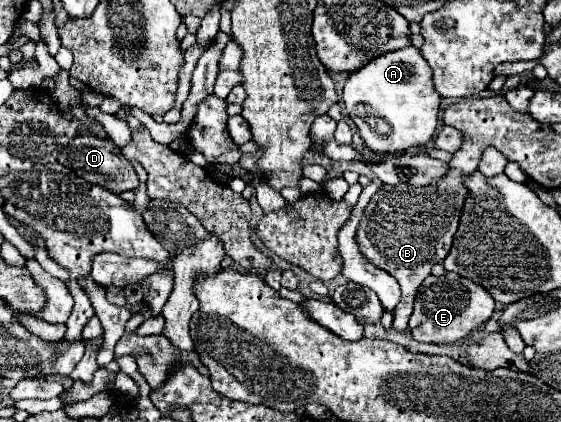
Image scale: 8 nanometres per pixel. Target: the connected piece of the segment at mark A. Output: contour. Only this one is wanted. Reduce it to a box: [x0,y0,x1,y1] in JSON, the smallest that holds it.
[343,46,441,152]

